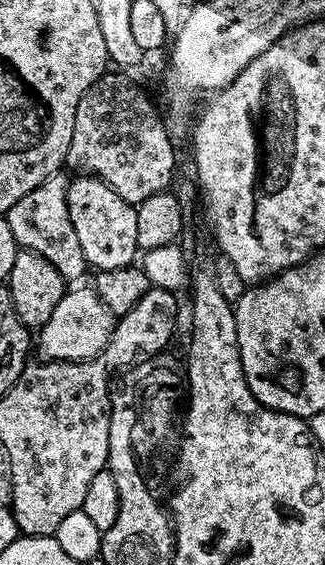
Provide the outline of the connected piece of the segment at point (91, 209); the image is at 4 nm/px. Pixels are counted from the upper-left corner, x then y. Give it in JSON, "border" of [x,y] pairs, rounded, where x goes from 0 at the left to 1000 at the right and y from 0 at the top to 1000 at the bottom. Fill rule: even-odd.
{"border":[[[265,306],[246,317],[222,315],[206,327],[206,361],[225,405],[237,405],[237,427],[249,427],[249,444],[271,467],[292,480],[332,480],[400,473],[431,450],[422,434],[422,377],[415,366],[375,352],[332,324]]]}

